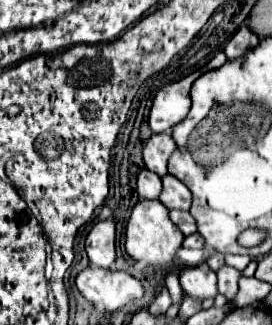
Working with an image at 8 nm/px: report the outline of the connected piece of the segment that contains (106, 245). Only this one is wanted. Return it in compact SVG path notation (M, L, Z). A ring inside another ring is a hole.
M112 218L98 222L86 236L86 252L90 262L100 268L110 268L116 260L114 242L116 242L116 222Z

